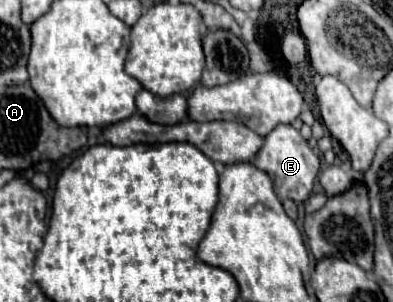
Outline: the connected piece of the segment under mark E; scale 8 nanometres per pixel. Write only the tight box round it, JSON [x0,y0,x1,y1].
[254,125,320,203]

